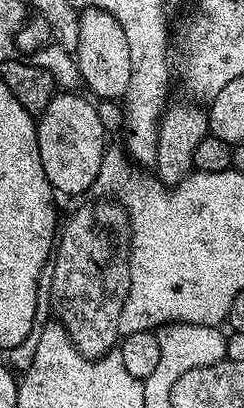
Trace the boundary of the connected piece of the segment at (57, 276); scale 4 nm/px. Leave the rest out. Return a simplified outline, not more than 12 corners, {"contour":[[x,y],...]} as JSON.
{"contour":[[120,202],[70,216],[52,313],[88,358],[118,345],[129,295]]}

